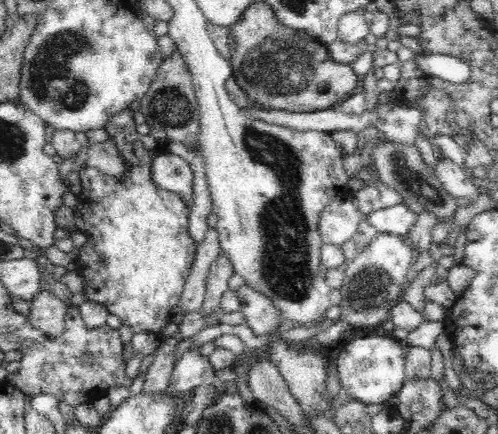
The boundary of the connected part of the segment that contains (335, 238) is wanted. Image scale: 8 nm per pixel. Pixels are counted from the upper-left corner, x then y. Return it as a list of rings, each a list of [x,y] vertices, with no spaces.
[[[351,198],[339,199],[328,204],[321,213],[318,222],[323,245],[328,244],[343,248],[343,244],[358,232],[358,227],[364,218],[364,216],[360,216],[357,205]]]

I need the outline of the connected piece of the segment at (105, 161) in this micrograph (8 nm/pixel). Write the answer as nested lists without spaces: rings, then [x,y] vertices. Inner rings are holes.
[[[109,137],[105,142],[92,142],[86,147],[85,166],[112,177],[120,177],[125,172],[125,159],[119,156],[113,137]]]

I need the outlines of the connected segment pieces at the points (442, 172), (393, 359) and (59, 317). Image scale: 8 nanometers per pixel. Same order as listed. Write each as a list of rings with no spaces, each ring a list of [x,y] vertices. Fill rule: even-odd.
[[[450,159],[437,160],[435,176],[454,198],[466,198],[466,202],[474,202],[482,194],[482,188],[474,186],[462,168]]]
[[[356,336],[341,349],[337,370],[341,388],[356,401],[364,404],[380,404],[390,400],[404,384],[405,354],[407,346],[388,336]]]
[[[42,290],[28,304],[29,309],[27,318],[31,326],[42,330],[49,338],[58,338],[65,332],[65,315],[69,310],[69,305],[62,299],[58,298],[52,291]]]

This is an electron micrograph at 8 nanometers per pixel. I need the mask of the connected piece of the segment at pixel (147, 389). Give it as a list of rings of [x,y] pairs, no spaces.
[[[165,337],[160,341],[159,347],[155,351],[154,361],[145,373],[142,387],[144,393],[159,393],[168,388],[177,361],[174,357],[174,350],[178,343],[178,339],[173,337]]]

